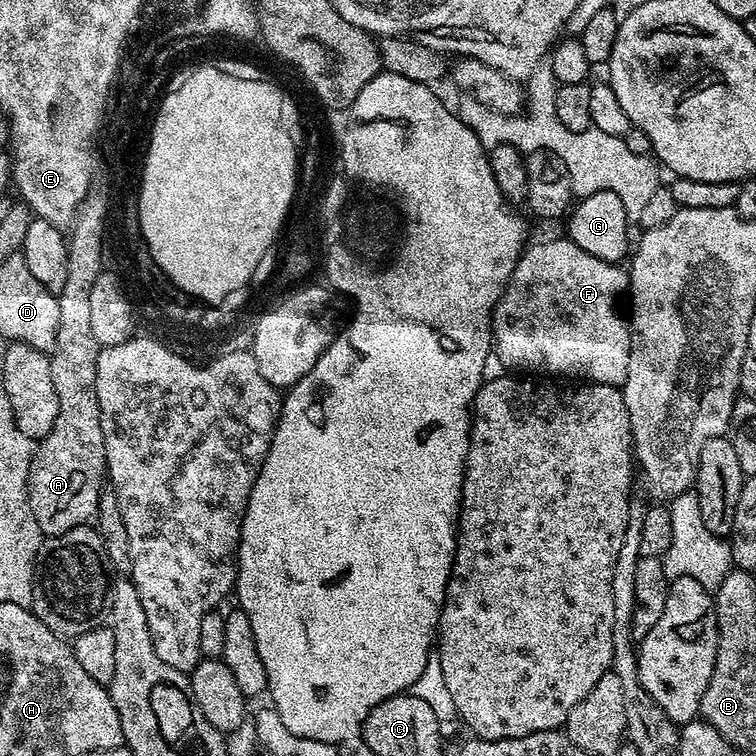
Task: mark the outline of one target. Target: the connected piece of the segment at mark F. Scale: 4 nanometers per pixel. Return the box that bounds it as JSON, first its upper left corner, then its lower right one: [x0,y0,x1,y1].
[492,238,632,386]

